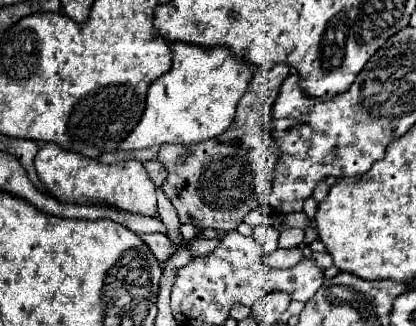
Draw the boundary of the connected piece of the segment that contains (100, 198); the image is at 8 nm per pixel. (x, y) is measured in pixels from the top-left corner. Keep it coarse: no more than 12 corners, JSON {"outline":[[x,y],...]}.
{"outline":[[44,143],[36,171],[68,203],[112,203],[156,217],[136,159],[104,165]]}

